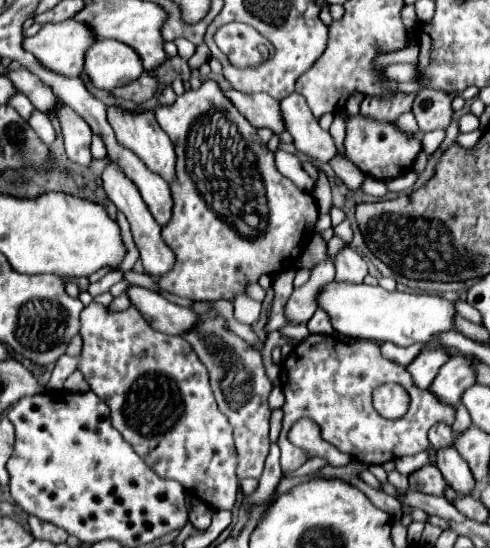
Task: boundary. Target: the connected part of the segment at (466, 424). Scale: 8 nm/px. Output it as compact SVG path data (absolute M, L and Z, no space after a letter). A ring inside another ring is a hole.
M461 402L452 405L452 407L456 410L452 431L454 434L458 435L468 429L472 425L472 421L466 407Z

